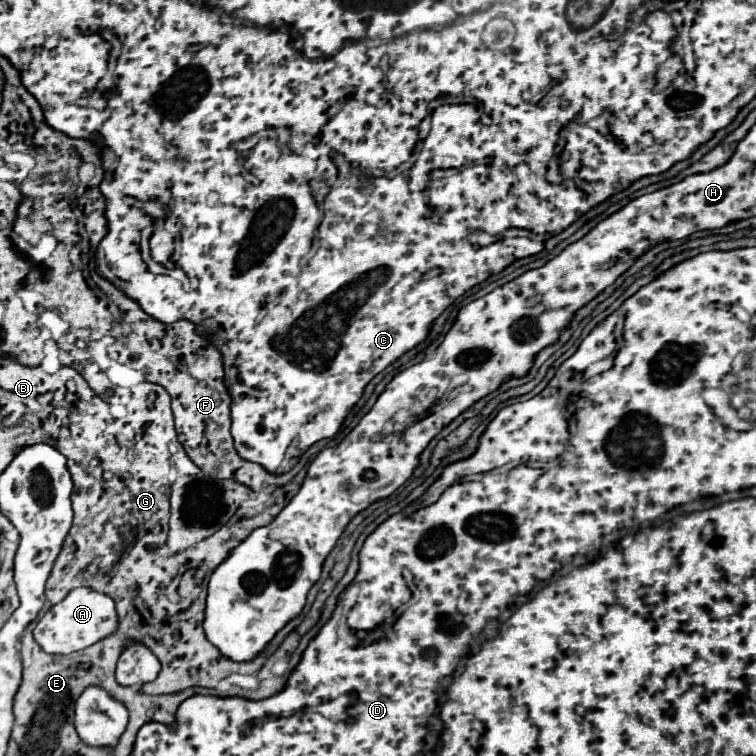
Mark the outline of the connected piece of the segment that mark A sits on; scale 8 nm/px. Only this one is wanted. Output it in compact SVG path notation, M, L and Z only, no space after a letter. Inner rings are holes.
M74 588L62 602L54 604L36 624L34 640L48 654L72 654L84 650L102 638L108 638L118 630L118 614L115 602L92 588Z

